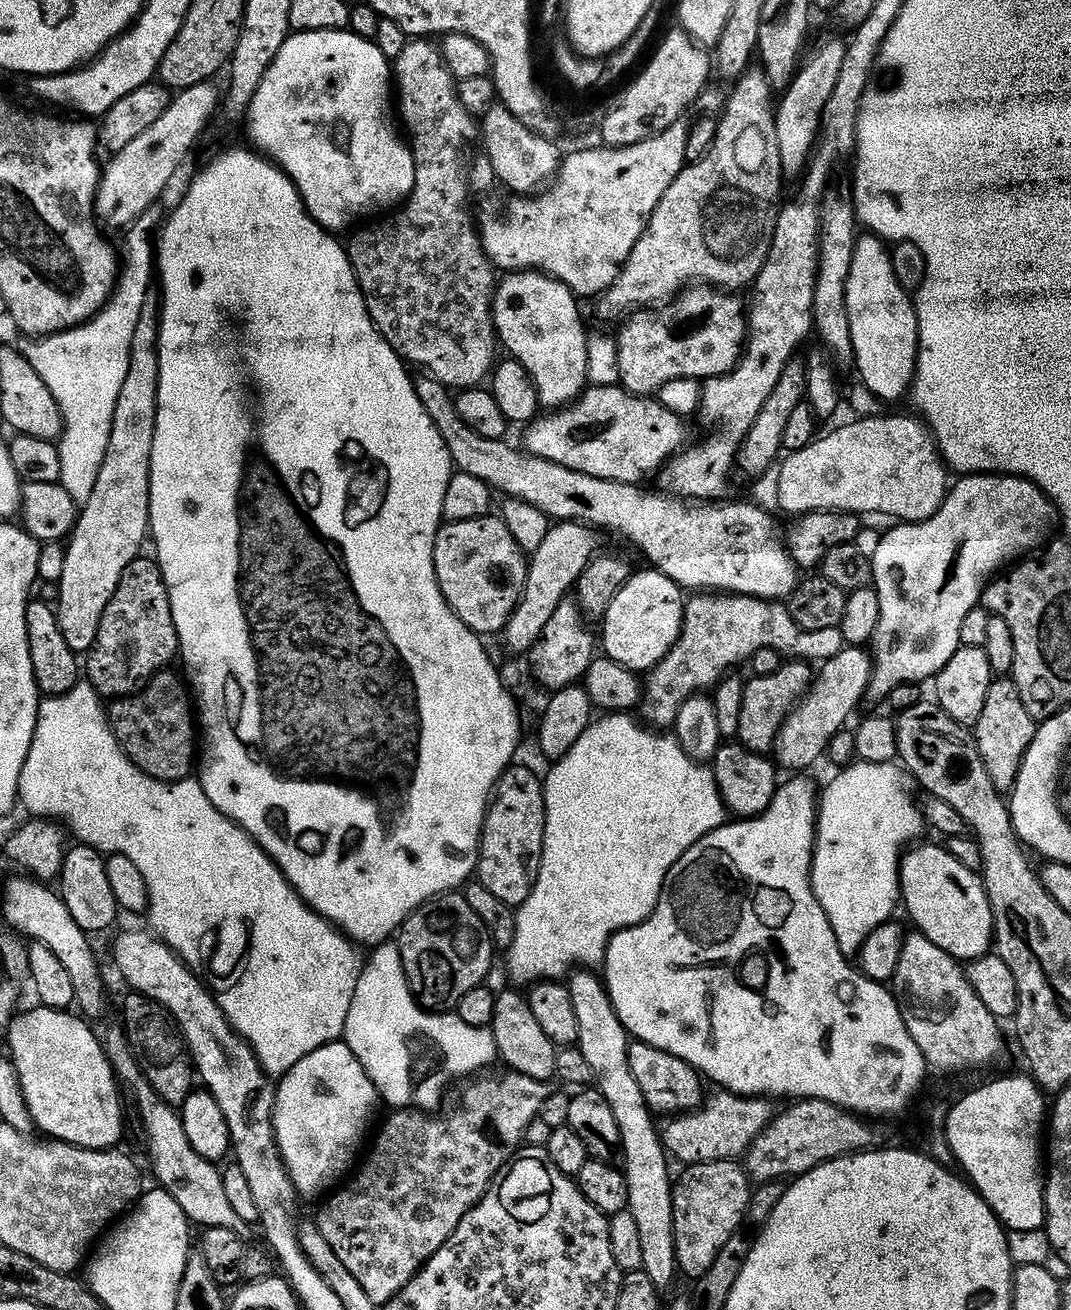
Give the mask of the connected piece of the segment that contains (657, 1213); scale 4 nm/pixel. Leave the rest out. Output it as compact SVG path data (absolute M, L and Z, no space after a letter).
M576 970L567 977L566 983L570 990L570 1002L574 1002L574 1014L578 1018L578 1038L575 1047L580 1049L582 1058L590 1066L594 1077L595 1091L610 1102L610 1110L614 1110L614 1118L618 1122L618 1134L622 1134L622 1167L626 1178L626 1198L628 1199L627 1212L634 1214L638 1239L642 1249L642 1262L640 1268L654 1286L667 1290L672 1284L672 1279L678 1276L676 1255L674 1254L674 1214L672 1213L672 1185L673 1177L668 1177L668 1163L670 1157L664 1151L664 1143L660 1140L658 1124L655 1124L653 1113L648 1103L642 1098L642 1090L638 1090L638 1082L634 1082L634 1074L630 1074L628 1061L628 1045L630 1037L628 1031L622 1026L618 1014L604 989L601 977L592 970Z

